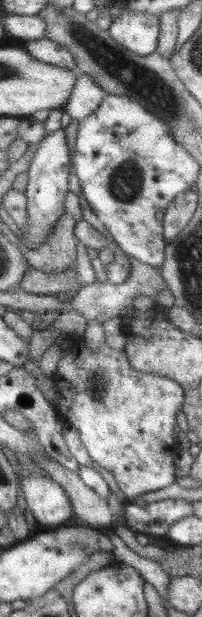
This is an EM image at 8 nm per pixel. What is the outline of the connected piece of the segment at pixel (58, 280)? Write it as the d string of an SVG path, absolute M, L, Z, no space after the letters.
M29 268L25 275L23 275L17 289L37 295L55 295L57 293L67 293L67 291L71 291L74 287L78 287L76 281L76 273L73 268L50 274Z

